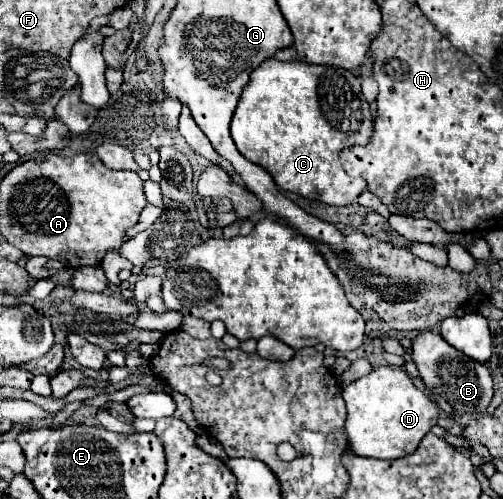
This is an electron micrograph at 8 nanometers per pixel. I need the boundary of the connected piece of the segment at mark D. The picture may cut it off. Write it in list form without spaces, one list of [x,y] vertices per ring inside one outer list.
[[[379,366],[343,388],[347,418],[343,426],[351,452],[377,460],[399,460],[413,454],[423,436],[437,424],[437,404],[409,378],[403,368]]]

